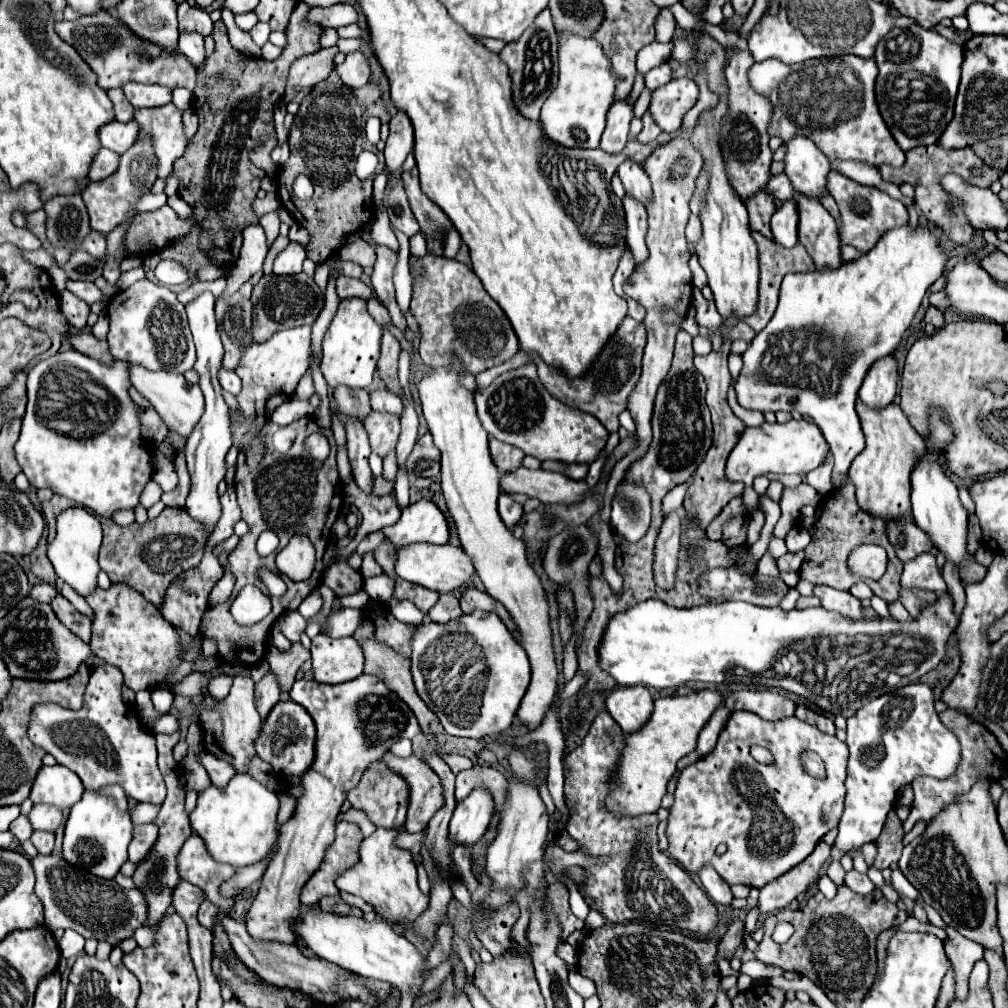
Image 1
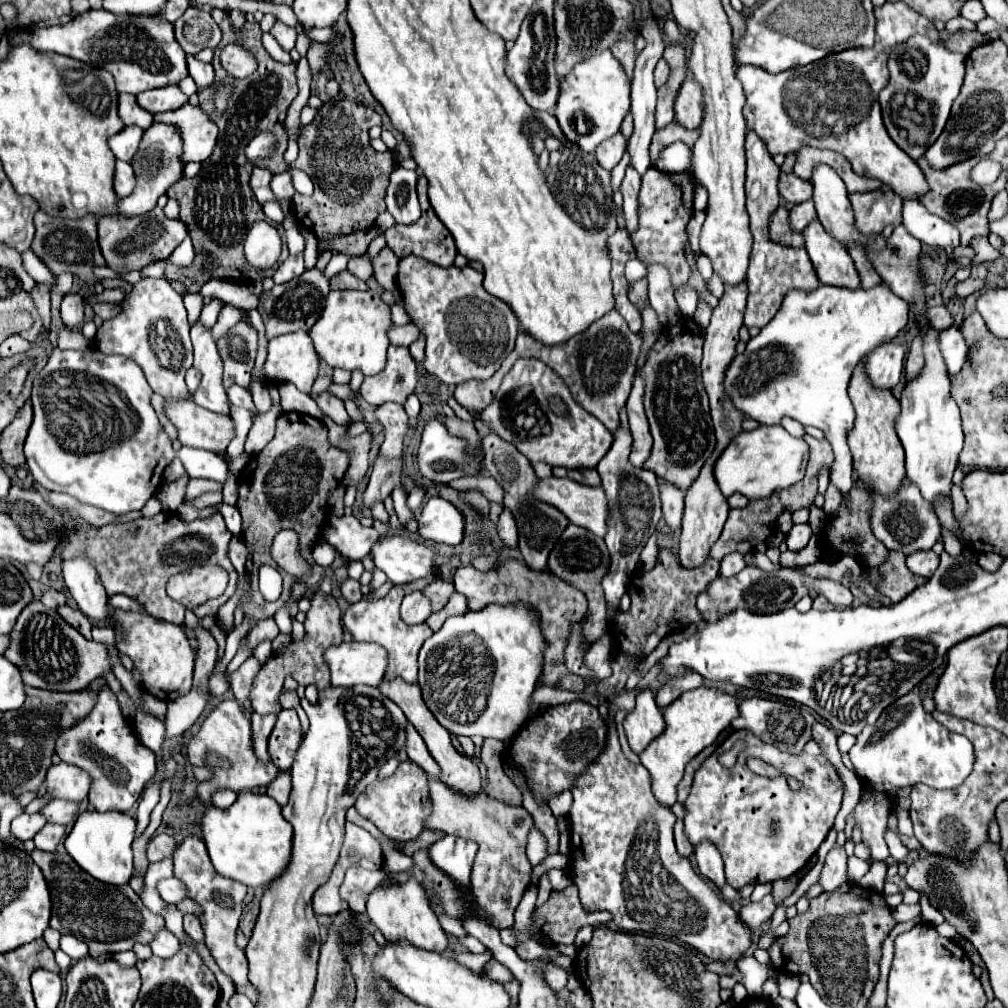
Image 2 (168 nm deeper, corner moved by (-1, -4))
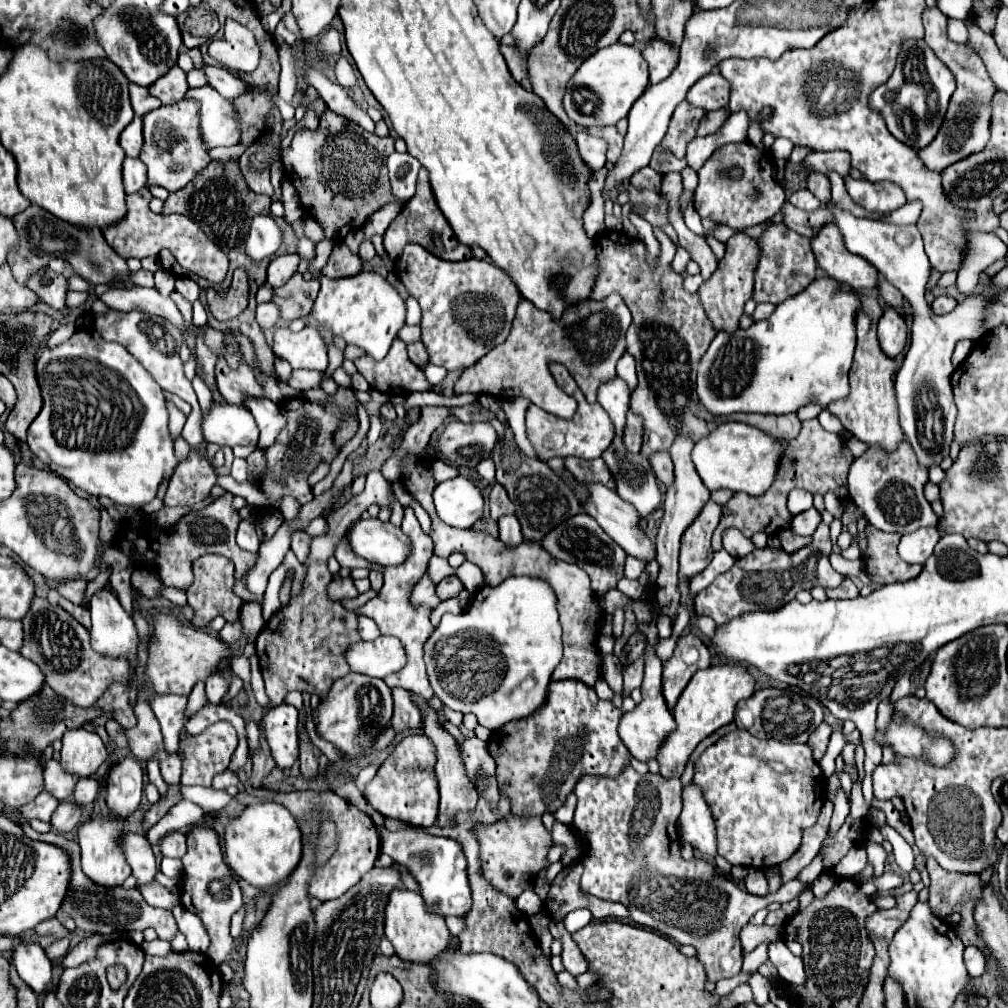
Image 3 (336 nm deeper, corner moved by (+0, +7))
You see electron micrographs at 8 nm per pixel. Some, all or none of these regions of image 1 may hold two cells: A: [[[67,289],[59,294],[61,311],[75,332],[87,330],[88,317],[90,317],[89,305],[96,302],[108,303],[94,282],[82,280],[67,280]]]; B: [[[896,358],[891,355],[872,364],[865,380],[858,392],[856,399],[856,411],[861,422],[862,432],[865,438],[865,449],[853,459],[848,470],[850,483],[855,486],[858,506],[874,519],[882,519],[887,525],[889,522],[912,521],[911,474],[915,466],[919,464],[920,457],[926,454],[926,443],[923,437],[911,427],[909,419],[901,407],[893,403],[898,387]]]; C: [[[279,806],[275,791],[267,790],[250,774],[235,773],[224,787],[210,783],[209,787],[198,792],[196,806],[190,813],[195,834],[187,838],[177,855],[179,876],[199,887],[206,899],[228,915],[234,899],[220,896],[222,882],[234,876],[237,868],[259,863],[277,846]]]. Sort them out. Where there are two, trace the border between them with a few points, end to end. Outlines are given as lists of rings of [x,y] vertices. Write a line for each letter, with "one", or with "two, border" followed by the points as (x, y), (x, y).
A: two, border (66, 289), (78, 296), (90, 304)
B: two, border (857, 399), (873, 409), (880, 409), (892, 403)
C: two, border (195, 834), (203, 841), (208, 853), (213, 858), (219, 862), (229, 863), (236, 868)

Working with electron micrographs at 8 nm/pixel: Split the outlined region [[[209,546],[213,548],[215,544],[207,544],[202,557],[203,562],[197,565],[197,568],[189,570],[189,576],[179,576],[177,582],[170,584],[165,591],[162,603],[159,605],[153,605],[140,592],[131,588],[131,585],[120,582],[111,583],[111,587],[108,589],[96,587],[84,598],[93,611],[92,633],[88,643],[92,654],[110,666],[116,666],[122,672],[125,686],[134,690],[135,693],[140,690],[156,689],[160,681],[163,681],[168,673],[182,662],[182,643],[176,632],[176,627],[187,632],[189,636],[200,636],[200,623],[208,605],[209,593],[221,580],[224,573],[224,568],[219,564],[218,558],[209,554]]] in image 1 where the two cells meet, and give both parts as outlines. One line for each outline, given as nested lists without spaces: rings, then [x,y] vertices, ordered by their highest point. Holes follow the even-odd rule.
[[[207,544],[207,548],[204,549],[205,554],[202,557],[203,562],[197,565],[197,568],[189,570],[189,576],[179,576],[177,582],[171,583],[165,591],[162,603],[156,605],[158,612],[161,612],[163,618],[166,618],[172,626],[181,628],[192,637],[200,636],[200,623],[208,605],[209,593],[221,580],[224,573],[224,568],[219,564],[218,558],[209,554],[209,546],[213,548],[215,544]]]
[[[114,582],[108,589],[96,587],[84,599],[93,611],[92,633],[88,643],[92,654],[110,666],[116,666],[122,672],[125,686],[134,690],[135,693],[140,690],[156,689],[160,681],[163,681],[168,673],[182,662],[182,643],[176,627],[163,618],[156,605],[146,600],[140,592],[131,588],[131,585]]]

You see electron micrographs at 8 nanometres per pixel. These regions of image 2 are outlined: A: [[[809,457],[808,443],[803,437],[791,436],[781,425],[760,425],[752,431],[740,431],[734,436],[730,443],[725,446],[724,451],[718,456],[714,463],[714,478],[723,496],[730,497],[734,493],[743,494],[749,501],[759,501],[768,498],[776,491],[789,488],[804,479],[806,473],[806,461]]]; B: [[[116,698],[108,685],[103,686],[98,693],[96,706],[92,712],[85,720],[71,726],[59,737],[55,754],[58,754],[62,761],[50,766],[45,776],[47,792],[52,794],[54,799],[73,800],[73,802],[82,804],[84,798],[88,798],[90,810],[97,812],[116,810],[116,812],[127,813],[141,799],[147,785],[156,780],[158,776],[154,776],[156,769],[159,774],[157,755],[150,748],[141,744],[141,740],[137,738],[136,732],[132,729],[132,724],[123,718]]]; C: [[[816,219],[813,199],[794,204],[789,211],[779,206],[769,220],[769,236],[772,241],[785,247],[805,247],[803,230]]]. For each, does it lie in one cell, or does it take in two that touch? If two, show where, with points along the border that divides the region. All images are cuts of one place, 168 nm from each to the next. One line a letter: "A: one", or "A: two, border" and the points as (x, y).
A: one
B: two, border (62, 761), (79, 765), (91, 777), (87, 797)
C: two, border (789, 211), (788, 223), (790, 227), (793, 230), (802, 232)

